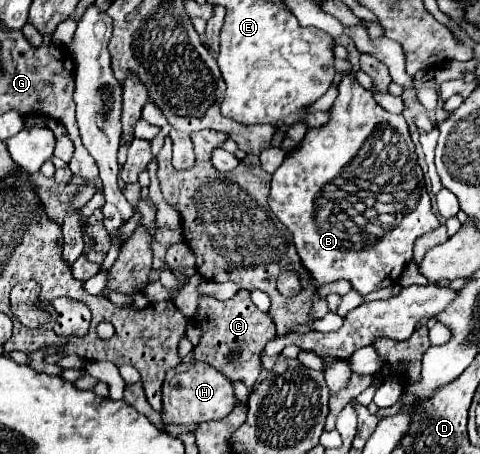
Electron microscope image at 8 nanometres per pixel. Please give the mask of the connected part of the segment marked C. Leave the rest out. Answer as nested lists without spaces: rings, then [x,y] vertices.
[[[239,291],[229,301],[199,297],[199,313],[195,317],[195,323],[203,329],[203,339],[193,349],[195,359],[219,369],[231,381],[245,381],[245,385],[251,389],[261,369],[261,351],[265,343],[275,337],[273,319],[253,305],[251,293]]]

